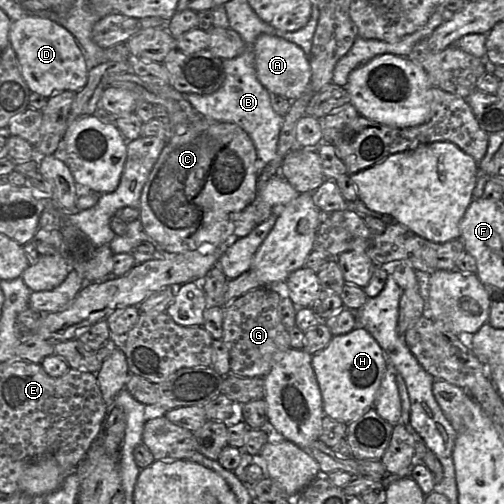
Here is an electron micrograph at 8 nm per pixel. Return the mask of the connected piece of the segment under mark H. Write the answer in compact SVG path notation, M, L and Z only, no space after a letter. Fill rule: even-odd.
M356 326L347 334L333 336L324 349L312 355L311 363L326 416L348 425L374 409L387 360L378 342L365 328Z

